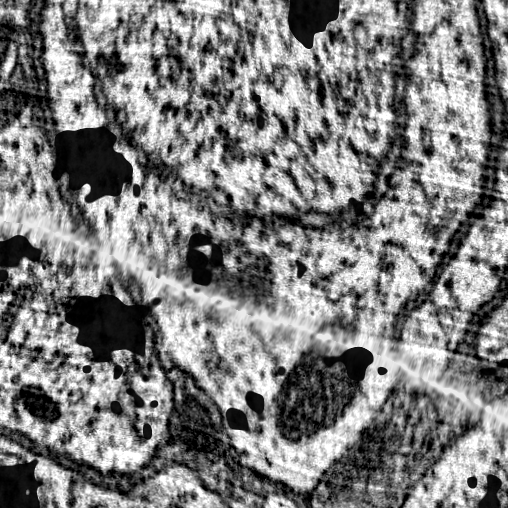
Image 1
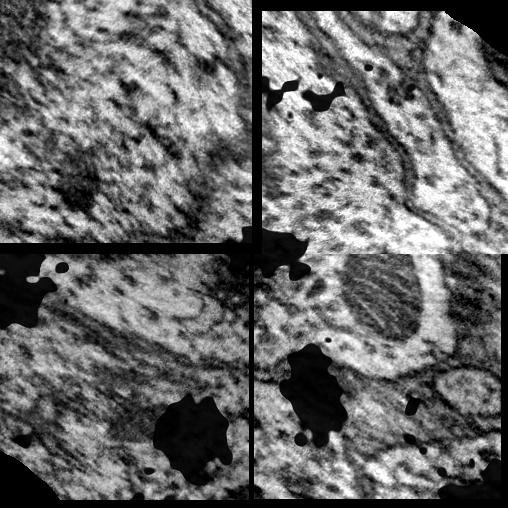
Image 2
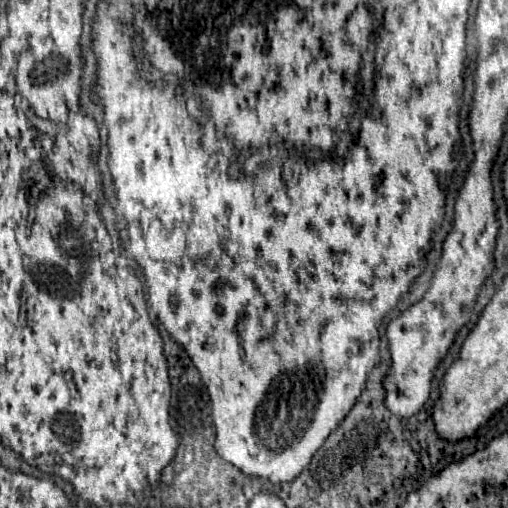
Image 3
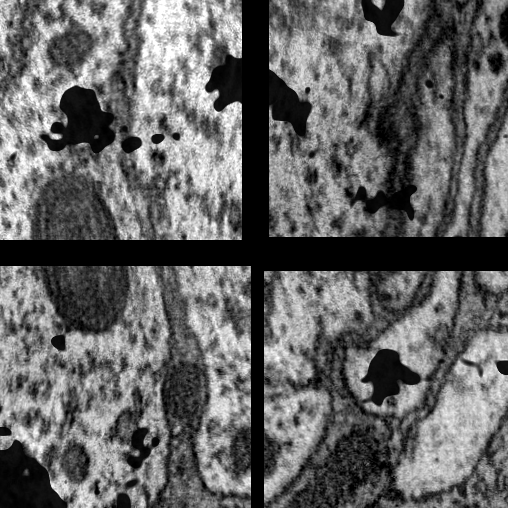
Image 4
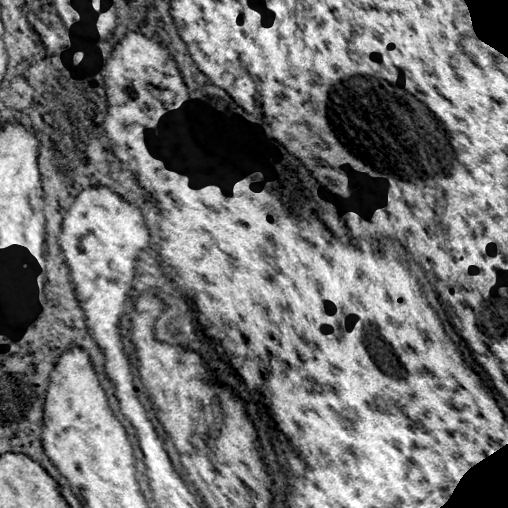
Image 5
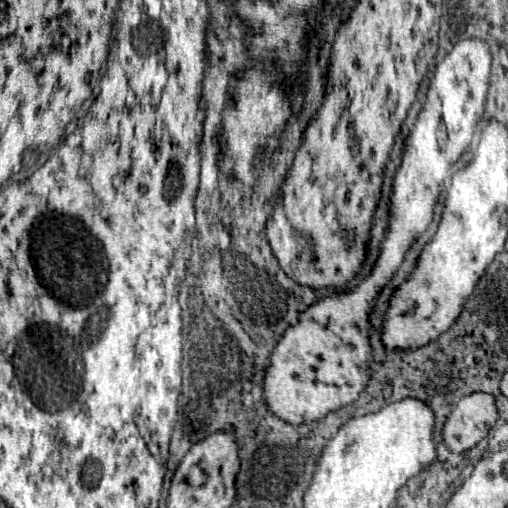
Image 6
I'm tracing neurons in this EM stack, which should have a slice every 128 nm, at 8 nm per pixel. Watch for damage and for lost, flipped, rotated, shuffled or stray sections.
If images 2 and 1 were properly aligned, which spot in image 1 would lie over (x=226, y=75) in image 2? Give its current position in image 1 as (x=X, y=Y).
(x=357, y=141)

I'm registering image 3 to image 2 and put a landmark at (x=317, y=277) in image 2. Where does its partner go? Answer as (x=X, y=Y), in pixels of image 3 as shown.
(x=268, y=339)

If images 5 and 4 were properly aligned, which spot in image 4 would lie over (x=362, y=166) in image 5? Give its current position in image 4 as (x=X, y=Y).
(x=123, y=234)

